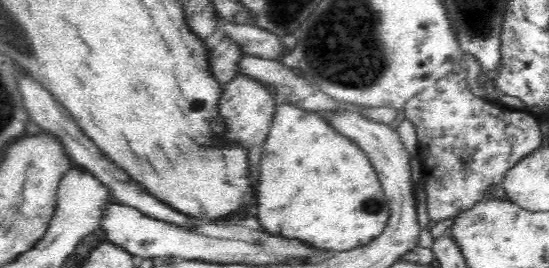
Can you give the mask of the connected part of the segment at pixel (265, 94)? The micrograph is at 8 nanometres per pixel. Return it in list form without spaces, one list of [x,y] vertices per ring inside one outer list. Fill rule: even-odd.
[[[240,73],[224,85],[220,97],[221,103],[218,114],[224,118],[224,126],[228,129],[228,133],[224,131],[223,135],[216,137],[216,140],[218,142],[236,141],[236,144],[240,144],[244,148],[253,151],[257,149],[268,137],[269,125],[274,117],[279,98],[273,96],[260,80],[252,79]]]

